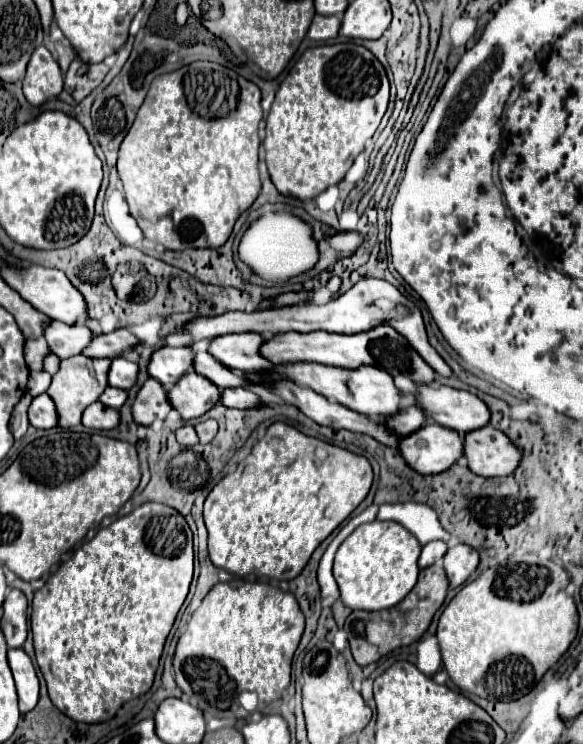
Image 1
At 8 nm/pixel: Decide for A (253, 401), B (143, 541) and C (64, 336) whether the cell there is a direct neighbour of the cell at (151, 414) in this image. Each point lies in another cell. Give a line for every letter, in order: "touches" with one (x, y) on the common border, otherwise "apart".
A: apart
B: apart
C: apart

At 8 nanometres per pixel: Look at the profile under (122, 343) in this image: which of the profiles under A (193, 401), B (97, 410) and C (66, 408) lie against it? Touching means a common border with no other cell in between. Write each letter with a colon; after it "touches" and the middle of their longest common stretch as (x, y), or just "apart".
A: apart
B: apart
C: touches (96, 357)

